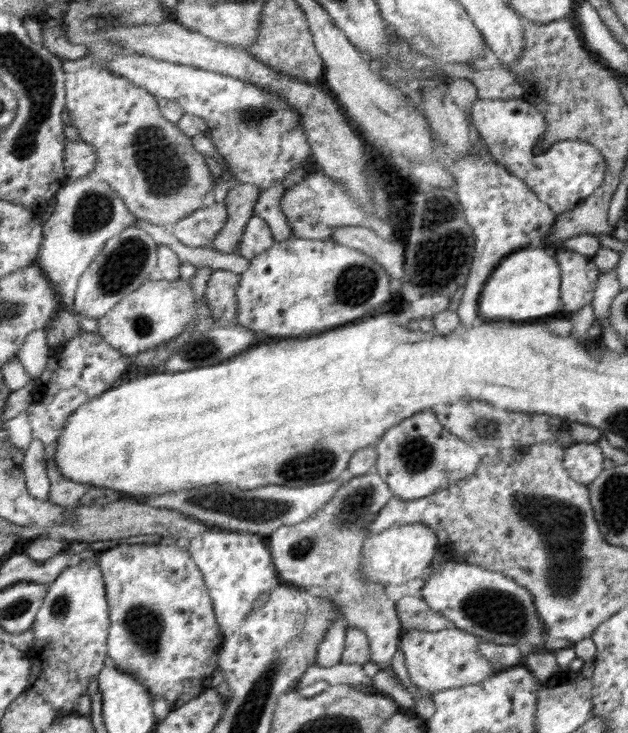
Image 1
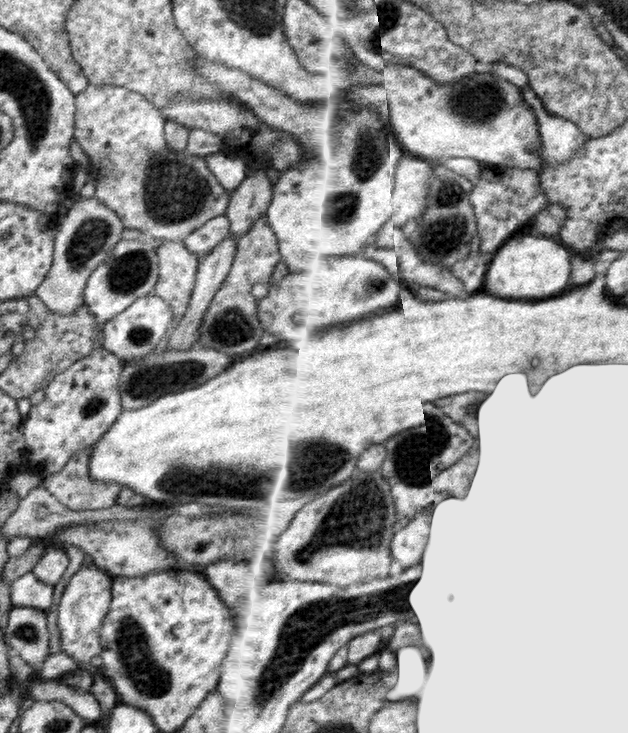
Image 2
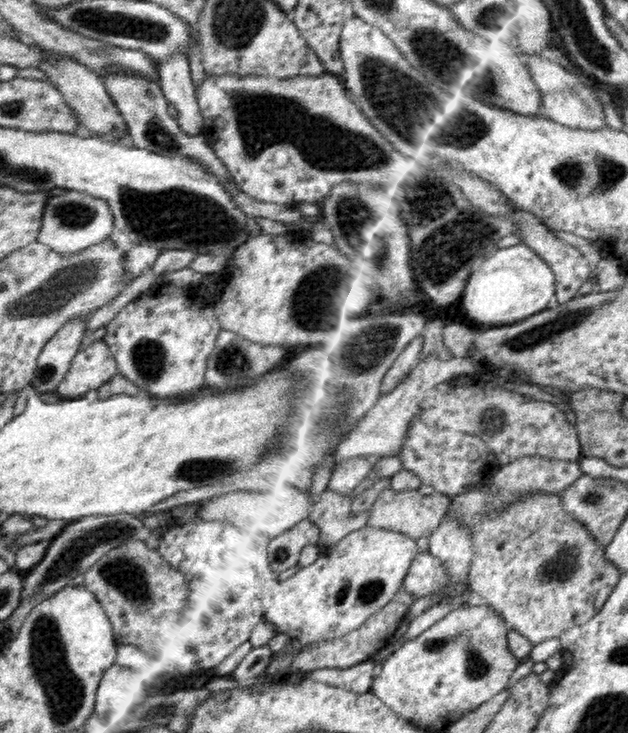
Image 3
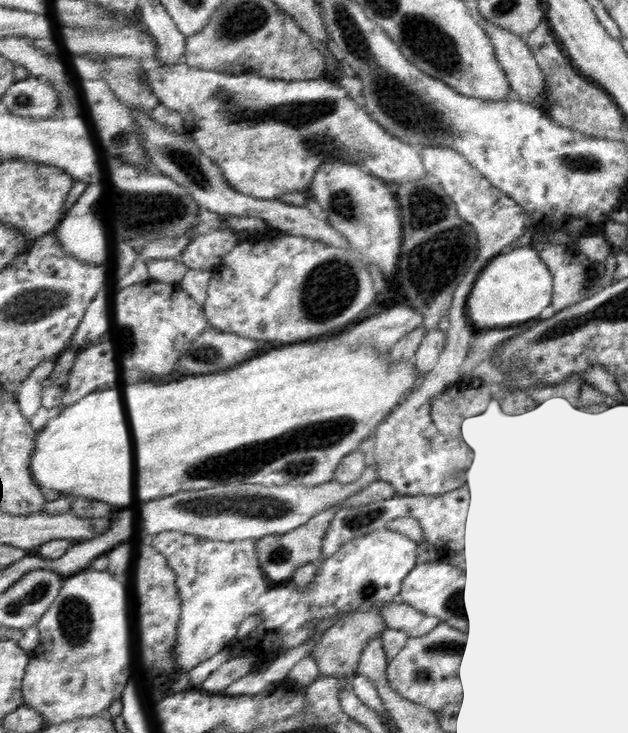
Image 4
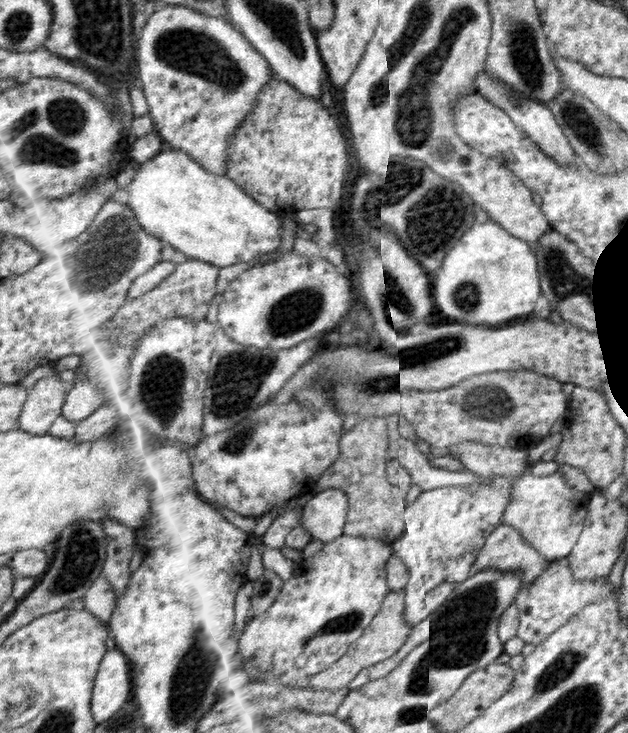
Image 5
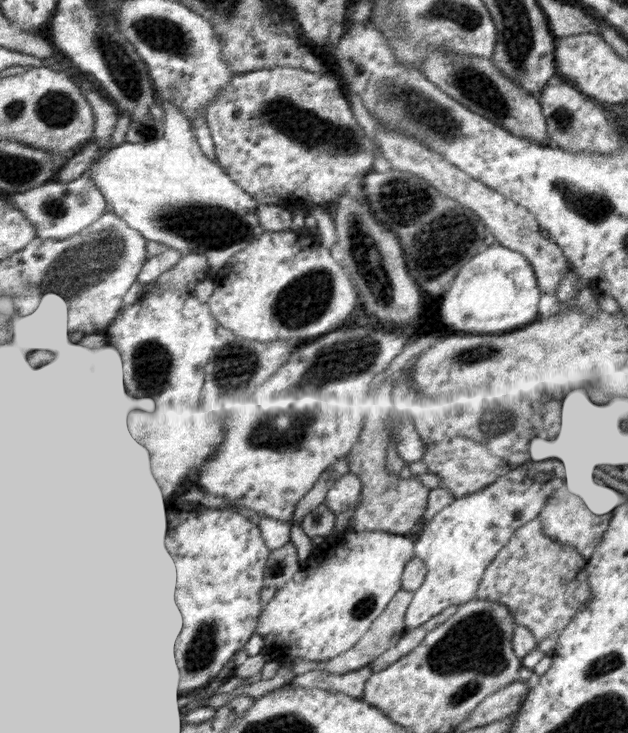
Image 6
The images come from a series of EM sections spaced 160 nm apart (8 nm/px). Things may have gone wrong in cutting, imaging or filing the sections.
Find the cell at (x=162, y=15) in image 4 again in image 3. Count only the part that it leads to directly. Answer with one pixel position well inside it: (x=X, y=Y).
(x=176, y=82)

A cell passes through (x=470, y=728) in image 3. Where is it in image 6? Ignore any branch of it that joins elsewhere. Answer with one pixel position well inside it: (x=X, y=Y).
(x=508, y=702)

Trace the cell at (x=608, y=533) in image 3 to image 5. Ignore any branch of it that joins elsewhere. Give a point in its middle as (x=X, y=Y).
(x=551, y=517)

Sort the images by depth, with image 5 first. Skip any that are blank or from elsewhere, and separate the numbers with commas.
5, 6, 3, 4, 1, 2

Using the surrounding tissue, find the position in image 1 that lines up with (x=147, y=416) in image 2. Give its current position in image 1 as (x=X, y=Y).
(x=146, y=399)

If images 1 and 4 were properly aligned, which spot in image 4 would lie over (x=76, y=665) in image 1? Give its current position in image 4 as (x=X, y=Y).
(x=101, y=661)

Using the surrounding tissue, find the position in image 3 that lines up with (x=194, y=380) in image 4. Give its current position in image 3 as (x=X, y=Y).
(x=208, y=381)

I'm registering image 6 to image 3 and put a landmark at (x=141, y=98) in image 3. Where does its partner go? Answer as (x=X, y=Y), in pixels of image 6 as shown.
(x=137, y=94)

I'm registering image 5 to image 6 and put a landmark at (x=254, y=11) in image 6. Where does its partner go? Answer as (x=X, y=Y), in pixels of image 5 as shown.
(x=259, y=18)

